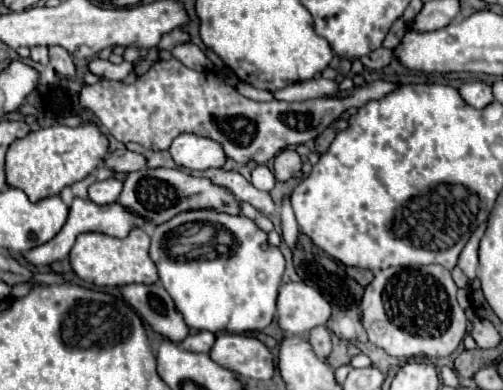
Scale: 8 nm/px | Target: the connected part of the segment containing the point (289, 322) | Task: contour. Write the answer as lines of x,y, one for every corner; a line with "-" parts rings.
282,282
276,308
278,324
286,334
306,334
330,318
326,298
304,282

